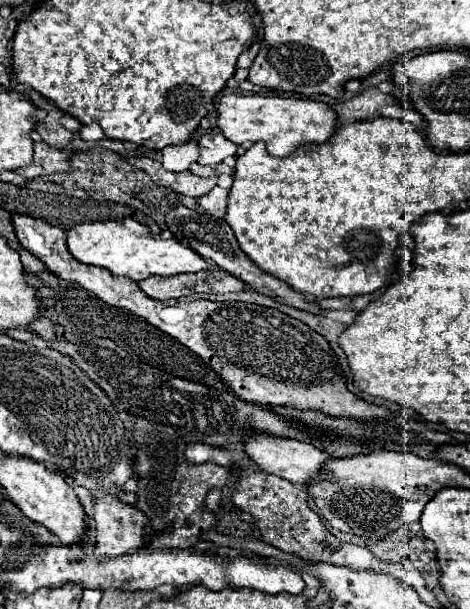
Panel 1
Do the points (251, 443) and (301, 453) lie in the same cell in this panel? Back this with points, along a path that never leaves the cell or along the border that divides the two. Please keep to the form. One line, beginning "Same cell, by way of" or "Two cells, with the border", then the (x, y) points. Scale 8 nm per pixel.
Same cell, by way of (280, 450)

